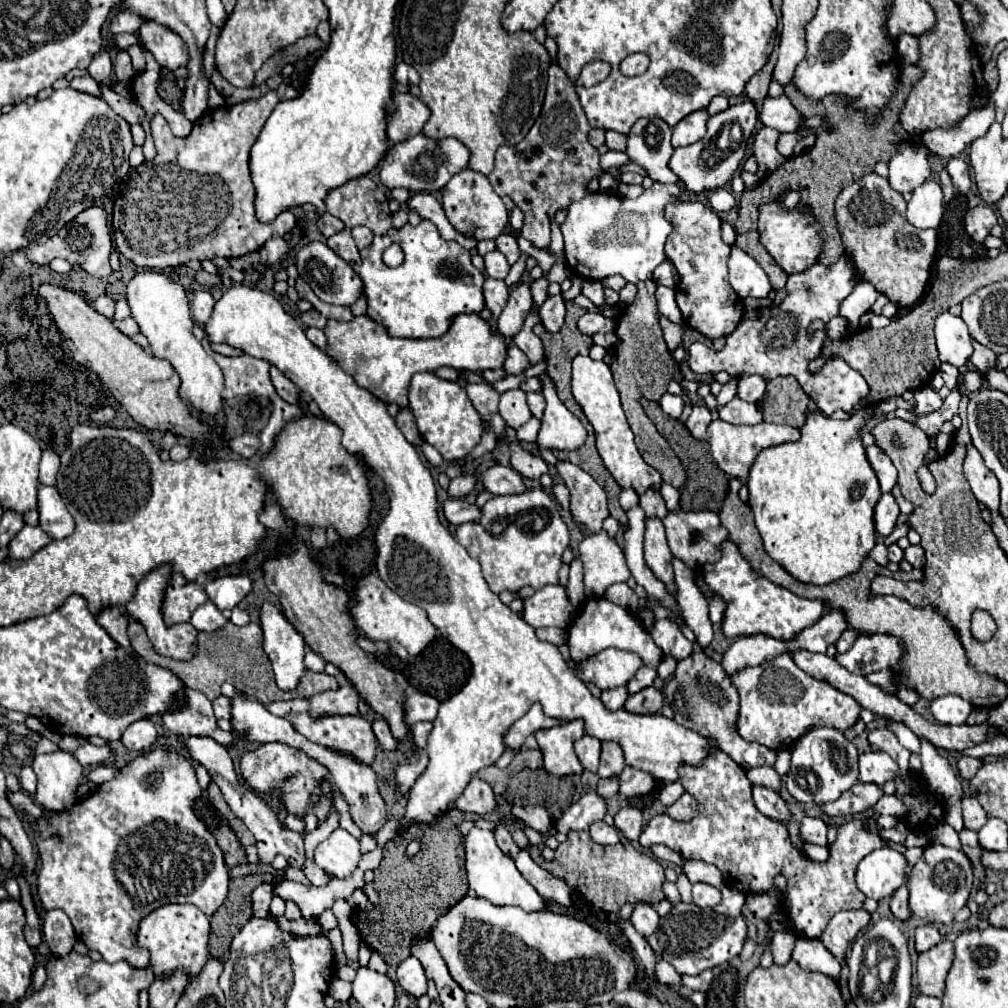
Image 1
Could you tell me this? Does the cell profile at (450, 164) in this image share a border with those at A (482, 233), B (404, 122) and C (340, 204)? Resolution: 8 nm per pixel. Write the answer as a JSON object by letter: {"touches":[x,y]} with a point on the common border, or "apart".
{"A":{"touches":[453,175]},"B":{"touches":[407,138]},"C":{"touches":[384,186]}}

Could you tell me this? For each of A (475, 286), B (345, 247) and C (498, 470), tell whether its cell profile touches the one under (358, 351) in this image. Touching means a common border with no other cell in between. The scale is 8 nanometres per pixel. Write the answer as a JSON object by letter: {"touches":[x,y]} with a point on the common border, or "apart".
{"A":{"touches":[417,338]},"B":"apart","C":"apart"}

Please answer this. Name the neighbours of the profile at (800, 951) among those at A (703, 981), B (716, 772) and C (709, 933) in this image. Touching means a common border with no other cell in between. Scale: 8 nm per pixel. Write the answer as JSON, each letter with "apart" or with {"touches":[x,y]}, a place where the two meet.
{"A":"apart","B":{"touches":[807,937]},"C":"apart"}

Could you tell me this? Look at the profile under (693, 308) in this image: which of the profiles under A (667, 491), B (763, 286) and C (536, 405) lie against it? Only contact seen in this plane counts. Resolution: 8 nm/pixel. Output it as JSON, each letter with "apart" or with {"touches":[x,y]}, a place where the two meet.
{"A":"apart","B":{"touches":[728,276]},"C":"apart"}

